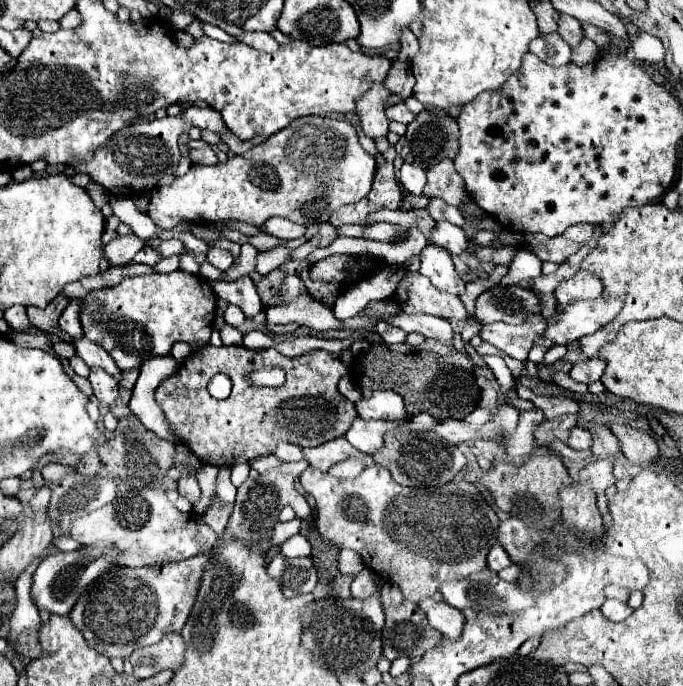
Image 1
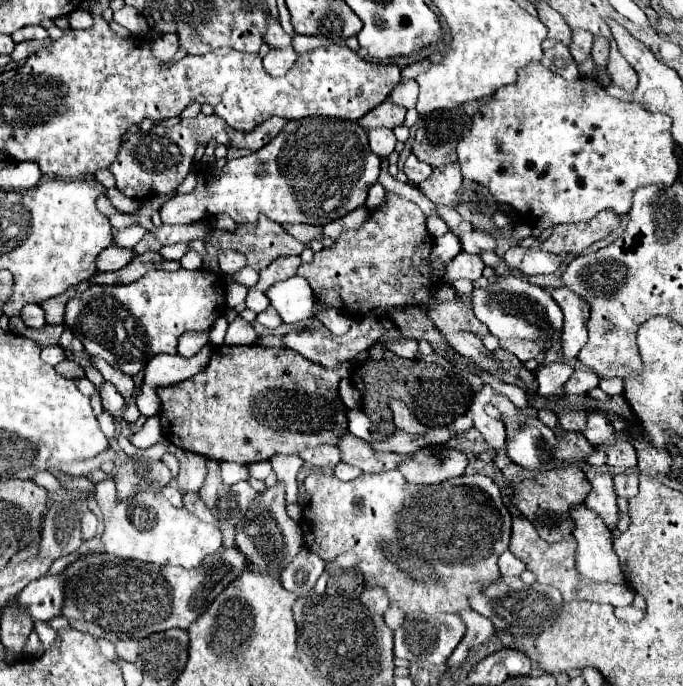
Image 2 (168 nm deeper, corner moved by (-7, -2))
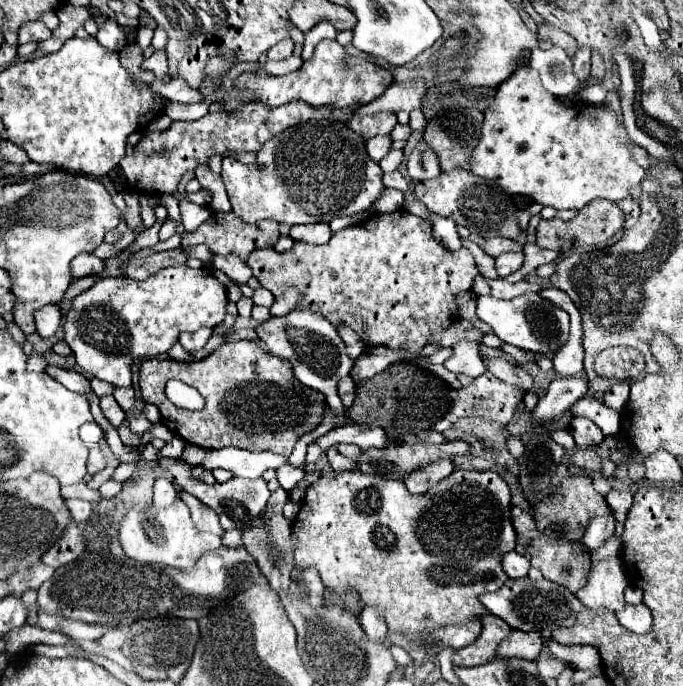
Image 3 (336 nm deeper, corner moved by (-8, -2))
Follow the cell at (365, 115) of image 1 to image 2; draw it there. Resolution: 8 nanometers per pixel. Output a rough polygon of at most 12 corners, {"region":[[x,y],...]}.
{"region":[[388,128],[368,132],[370,150],[386,158],[394,152],[396,138]]}

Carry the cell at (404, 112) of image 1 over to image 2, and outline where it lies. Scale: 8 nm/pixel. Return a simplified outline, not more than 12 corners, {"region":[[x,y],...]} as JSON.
{"region":[[386,100],[358,120],[372,128],[402,126],[406,108]]}

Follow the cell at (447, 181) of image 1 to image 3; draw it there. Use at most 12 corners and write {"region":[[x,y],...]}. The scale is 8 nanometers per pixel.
{"region":[[467,170],[413,188],[435,214],[483,238],[519,238],[517,208]]}

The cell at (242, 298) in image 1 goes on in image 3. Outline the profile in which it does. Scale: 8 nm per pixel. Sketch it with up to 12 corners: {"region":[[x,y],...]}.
{"region":[[259,286],[253,294],[253,304],[271,306],[273,294]]}

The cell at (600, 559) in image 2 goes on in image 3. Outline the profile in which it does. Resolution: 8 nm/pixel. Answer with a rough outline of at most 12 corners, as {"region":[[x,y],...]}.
{"region":[[619,556],[593,562],[575,594],[587,608],[621,610],[627,586]]}

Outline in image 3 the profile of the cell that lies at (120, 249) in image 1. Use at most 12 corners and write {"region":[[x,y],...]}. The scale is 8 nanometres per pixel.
{"region":[[79,254],[71,262],[75,278],[95,276],[105,270],[105,260]]}

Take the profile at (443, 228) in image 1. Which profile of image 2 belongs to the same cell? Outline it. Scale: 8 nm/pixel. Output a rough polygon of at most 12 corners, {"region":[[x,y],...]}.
{"region":[[476,232],[460,234],[462,248],[482,254],[496,248],[492,236]]}

